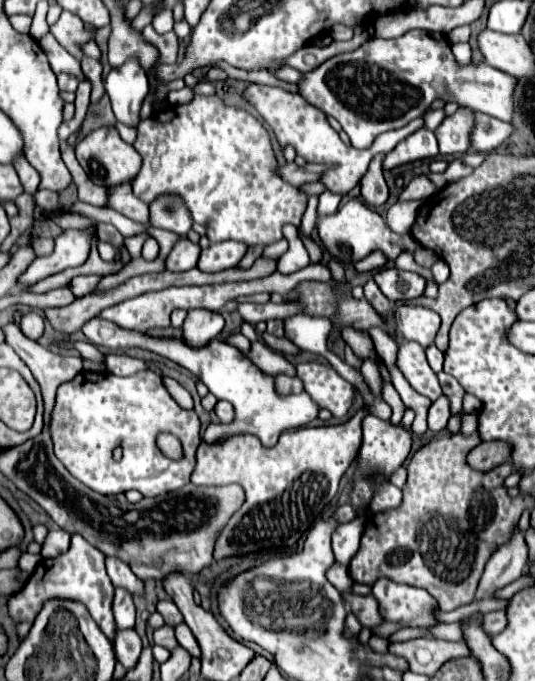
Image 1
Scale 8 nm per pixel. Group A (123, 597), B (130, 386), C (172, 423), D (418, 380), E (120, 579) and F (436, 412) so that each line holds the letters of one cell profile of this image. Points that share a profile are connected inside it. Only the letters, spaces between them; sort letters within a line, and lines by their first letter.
A
B C
D
E
F

